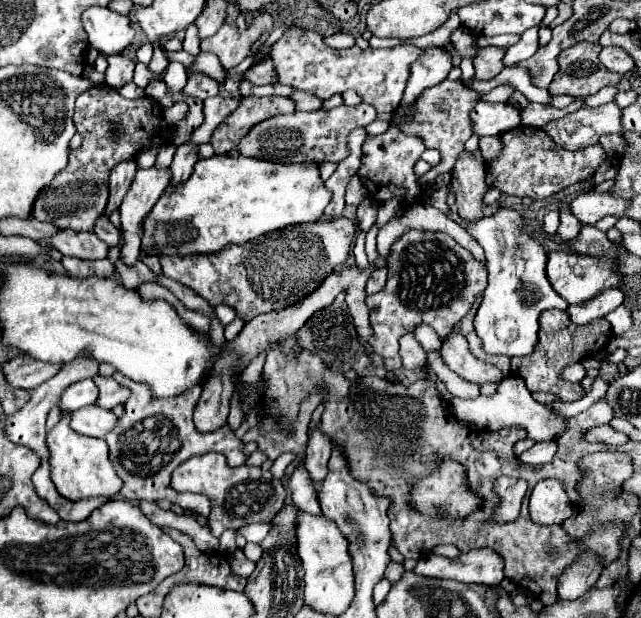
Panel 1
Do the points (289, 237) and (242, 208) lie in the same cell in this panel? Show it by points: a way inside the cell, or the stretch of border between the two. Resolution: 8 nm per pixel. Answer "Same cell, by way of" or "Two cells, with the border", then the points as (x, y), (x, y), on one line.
Two cells, with the border (246, 243), (260, 238), (260, 236), (265, 236), (270, 232), (283, 230), (288, 226), (312, 222)

